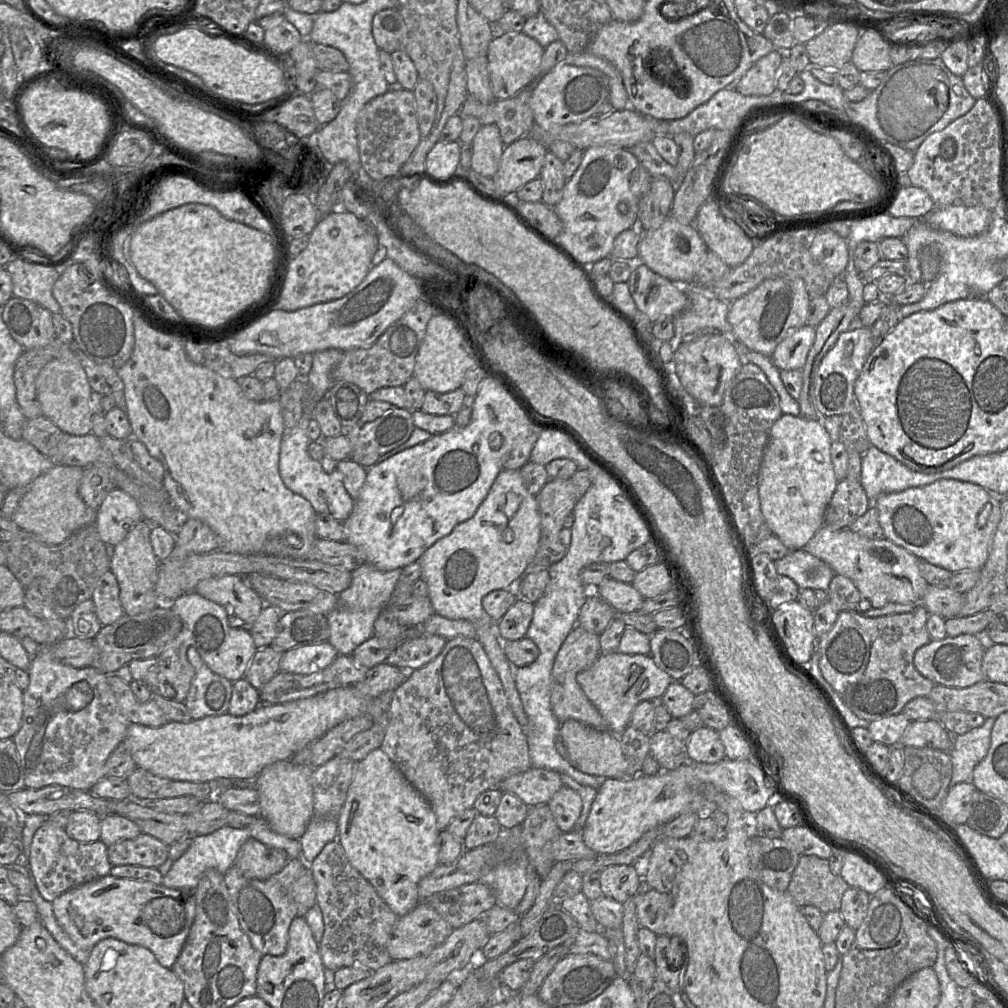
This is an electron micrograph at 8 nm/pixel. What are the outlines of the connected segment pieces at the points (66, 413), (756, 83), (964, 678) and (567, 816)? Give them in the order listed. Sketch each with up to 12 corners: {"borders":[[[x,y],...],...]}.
{"borders":[[[76,355],[53,359],[35,389],[64,433],[92,432],[93,390]],[[774,49],[735,84],[744,96],[770,95],[784,52]],[[961,634],[914,654],[934,684],[966,688],[985,679],[986,640]],[[563,785],[547,805],[559,829],[572,831],[582,809],[579,794]]]}

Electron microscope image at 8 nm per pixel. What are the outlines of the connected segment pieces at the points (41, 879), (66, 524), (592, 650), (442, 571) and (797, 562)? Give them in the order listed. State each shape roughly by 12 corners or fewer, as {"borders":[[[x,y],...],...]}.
{"borders":[[[49,820],[28,869],[49,902],[109,875],[108,847],[78,842]],[[55,465],[10,519],[47,545],[94,523],[84,468]],[[576,625],[552,668],[551,708],[609,731],[576,680],[600,654],[600,636]],[[519,470],[416,561],[435,614],[467,620],[523,728],[493,590],[515,591],[541,518]],[[804,549],[774,563],[800,589],[828,591],[835,575]]]}

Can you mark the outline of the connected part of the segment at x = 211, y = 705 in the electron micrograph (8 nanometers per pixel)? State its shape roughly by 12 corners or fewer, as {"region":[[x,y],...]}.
{"region":[[194,647],[184,701],[192,720],[227,713],[233,682]]}

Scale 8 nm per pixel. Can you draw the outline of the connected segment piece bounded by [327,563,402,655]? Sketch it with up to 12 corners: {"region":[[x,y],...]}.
{"region":[[369,563],[327,615],[328,642],[351,655],[374,636],[401,568]]}

